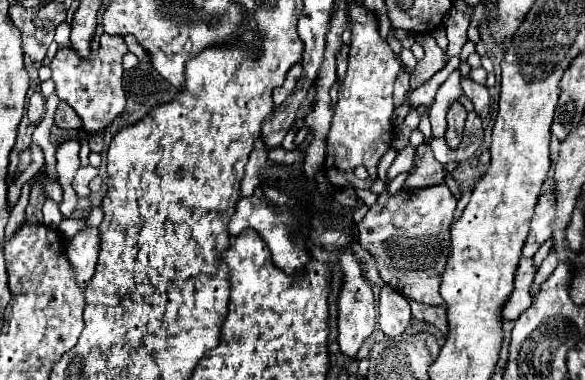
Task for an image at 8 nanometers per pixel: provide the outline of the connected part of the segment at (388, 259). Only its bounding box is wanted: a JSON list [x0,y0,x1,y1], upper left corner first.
[358,185,456,305]

